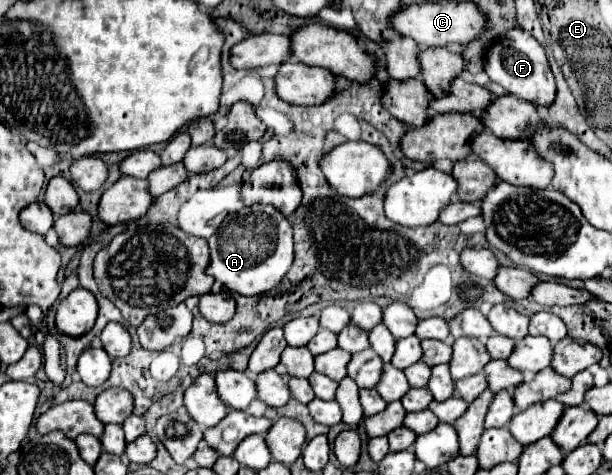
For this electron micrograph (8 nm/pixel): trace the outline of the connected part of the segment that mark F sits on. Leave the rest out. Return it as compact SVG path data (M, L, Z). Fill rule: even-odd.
M521 28L509 30L497 44L493 44L485 62L485 70L493 82L501 84L509 94L517 98L531 100L537 106L551 106L555 102L557 88L555 88L555 78L549 68L545 50L529 32Z

